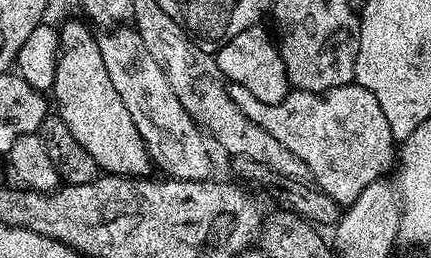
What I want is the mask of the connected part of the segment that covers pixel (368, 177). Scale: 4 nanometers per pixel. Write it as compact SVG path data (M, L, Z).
M355 82L332 88L324 94L293 90L283 98L283 102L278 104L259 102L259 98L251 94L251 90L243 90L243 86L238 84L229 84L229 93L239 106L239 110L243 110L247 118L251 118L251 122L263 126L263 130L267 130L271 138L283 142L283 146L287 146L291 154L299 154L299 158L307 162L309 175L315 181L316 186L331 198L335 198L337 204L342 206L353 204L359 198L359 194L363 194L363 190L371 186L371 182L382 179L386 175L385 171L391 166L394 167L395 137L387 122L387 117L383 115L375 94L371 94L371 90Z

